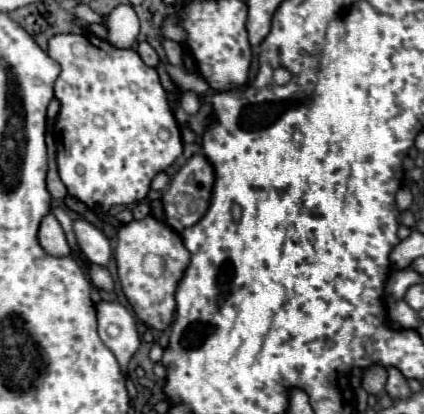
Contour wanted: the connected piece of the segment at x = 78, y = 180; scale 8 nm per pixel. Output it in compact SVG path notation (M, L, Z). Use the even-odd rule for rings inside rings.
M62 33L62 35L54 35L50 41L48 41L48 55L60 63L62 71L58 75L58 79L54 81L54 97L60 101L60 113L56 117L56 163L58 163L58 173L60 173L60 179L62 183L66 185L68 189L68 195L80 199L82 203L86 203L94 213L108 213L112 207L116 205L130 205L130 203L138 203L142 201L148 191L150 191L150 183L154 179L156 173L160 171L166 171L176 157L182 155L182 137L180 137L180 129L178 129L178 123L174 119L174 113L170 111L168 107L168 97L166 97L166 91L162 89L160 85L160 79L158 79L158 73L154 67L148 67L144 65L144 61L140 59L140 55L134 51L134 49L118 49L114 47L112 43L104 41L104 39L98 39L96 35L92 33Z

